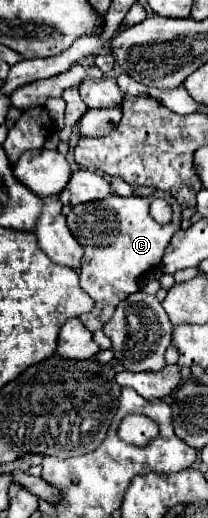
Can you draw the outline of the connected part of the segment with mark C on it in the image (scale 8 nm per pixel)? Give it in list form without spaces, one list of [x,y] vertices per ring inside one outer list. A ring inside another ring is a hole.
[[[163,191],[157,193],[173,207],[173,219],[167,225],[159,225],[149,213],[149,205],[155,199],[155,195],[107,197],[101,201],[89,201],[73,207],[71,213],[67,215],[71,235],[85,249],[79,265],[79,277],[83,291],[89,293],[91,299],[95,299],[95,307],[89,313],[83,313],[79,319],[91,333],[99,331],[101,325],[105,325],[105,321],[111,319],[115,307],[127,295],[139,291],[139,279],[145,277],[147,271],[159,267],[173,233],[179,231],[181,223],[179,203],[169,193]]]

